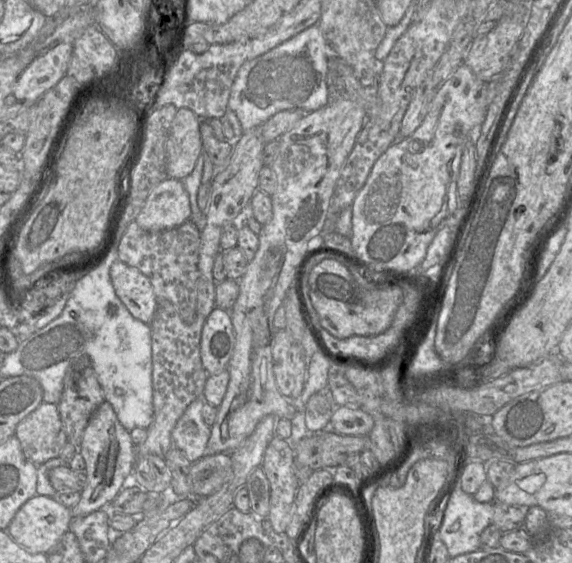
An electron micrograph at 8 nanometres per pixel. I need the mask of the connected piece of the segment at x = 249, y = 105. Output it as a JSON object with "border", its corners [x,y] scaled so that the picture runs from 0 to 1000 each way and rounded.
{"border":[[[552,43],[463,96],[428,110],[414,128],[397,185],[397,190],[413,202],[425,233],[455,226],[490,197],[519,194],[540,201],[575,185],[570,135],[580,96],[582,89]]]}

